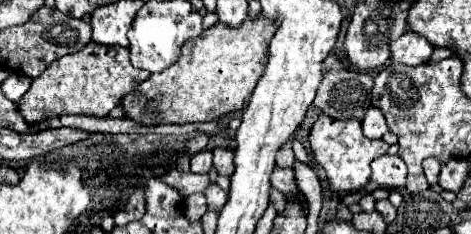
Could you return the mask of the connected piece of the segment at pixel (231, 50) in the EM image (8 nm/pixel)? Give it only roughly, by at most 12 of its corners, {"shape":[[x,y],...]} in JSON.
{"shape":[[278,18],[222,22],[122,100],[128,118],[210,122],[242,110]]}

